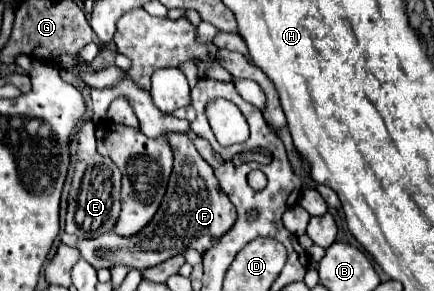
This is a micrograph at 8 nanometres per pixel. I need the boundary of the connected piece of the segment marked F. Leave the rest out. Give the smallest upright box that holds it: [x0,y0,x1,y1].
[78,135,236,269]

